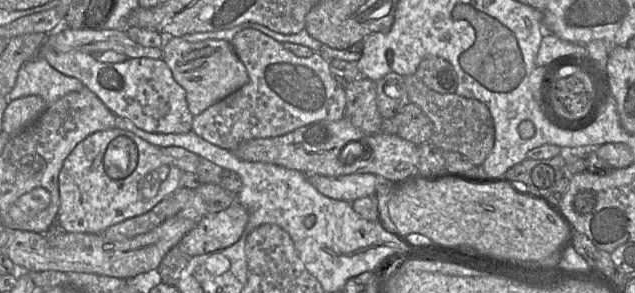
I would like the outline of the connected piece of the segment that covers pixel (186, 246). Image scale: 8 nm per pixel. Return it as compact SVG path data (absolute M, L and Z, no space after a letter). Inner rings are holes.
M235 201L227 208L209 213L198 220L197 224L181 238L177 247L190 257L229 247L241 237L248 219L248 211Z

